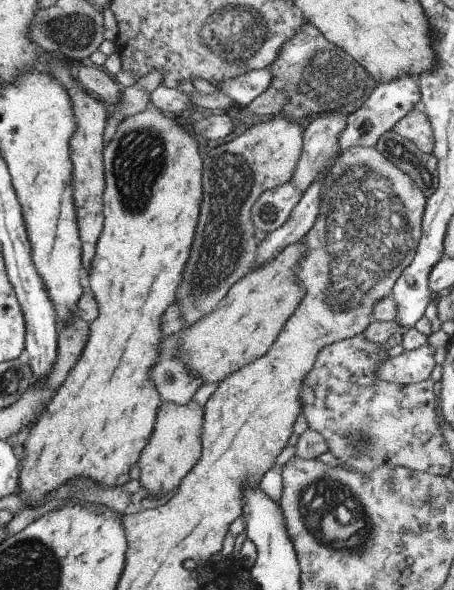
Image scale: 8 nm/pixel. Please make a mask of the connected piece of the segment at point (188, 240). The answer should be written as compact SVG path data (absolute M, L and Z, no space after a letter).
M147 105L144 111L127 116L123 118L117 125L114 135L109 142L104 143L102 149L102 164L104 173L104 190L102 195L102 230L97 238L95 244L95 255L91 259L91 265L89 265L88 283L89 289L97 303L99 313L97 317L89 324L88 338L77 363L73 365L67 377L63 380L63 383L59 386L59 389L55 391L55 395L47 402L43 411L39 414L39 417L30 425L27 432L24 433L24 437L21 442L21 458L18 461L18 490L16 495L24 501L27 501L25 506L27 509L35 509L39 505L43 505L43 498L50 491L56 489L60 485L67 485L72 479L83 477L93 482L93 488L107 489L107 487L113 487L113 485L123 485L129 481L129 469L131 465L135 464L138 460L139 454L147 439L152 432L152 427L157 415L157 407L161 403L155 387L153 387L153 381L147 377L147 373L151 371L151 367L157 363L159 357L159 345L161 345L161 325L159 325L159 319L163 315L163 311L175 302L175 293L177 293L177 285L179 285L179 279L181 279L181 273L183 273L183 267L185 267L185 261L187 261L188 253L193 241L193 235L195 233L195 226L198 220L199 204L202 198L202 165L203 161L199 157L199 151L197 149L197 141L195 135L191 132L184 130L181 127L175 117L164 117L158 109Z

